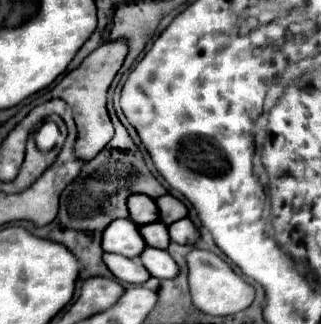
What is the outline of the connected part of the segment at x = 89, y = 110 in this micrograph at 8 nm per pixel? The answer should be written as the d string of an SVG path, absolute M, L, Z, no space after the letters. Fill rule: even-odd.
M124 38L120 40L112 40L102 44L100 48L96 48L84 62L82 66L78 66L76 70L68 72L50 92L50 98L62 98L70 104L72 112L74 112L74 122L78 128L78 140L76 140L76 154L82 160L90 160L94 158L114 136L114 126L110 122L108 110L106 110L106 92L114 80L114 76L118 74L118 70L124 64L124 58L128 54L128 42Z

